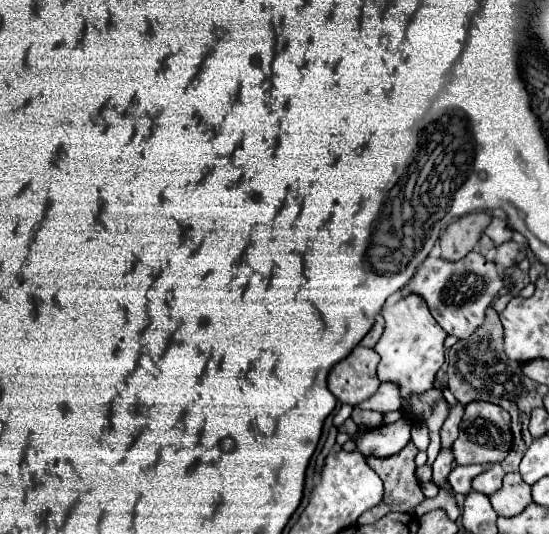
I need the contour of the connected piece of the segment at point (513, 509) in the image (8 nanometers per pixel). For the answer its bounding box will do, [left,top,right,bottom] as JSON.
[489,473,533,517]

